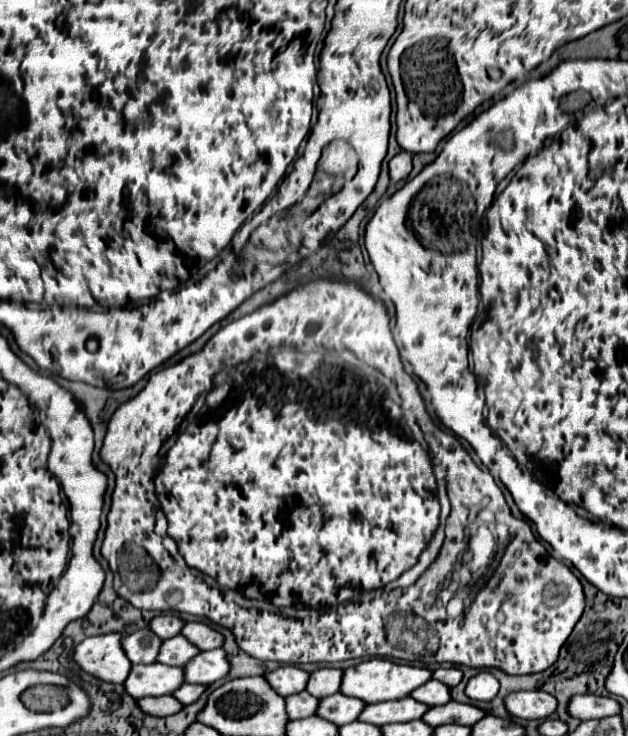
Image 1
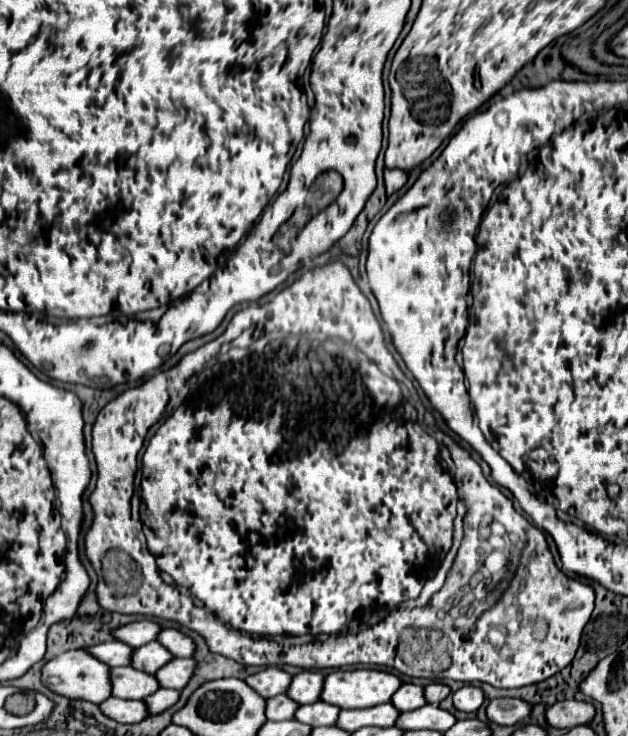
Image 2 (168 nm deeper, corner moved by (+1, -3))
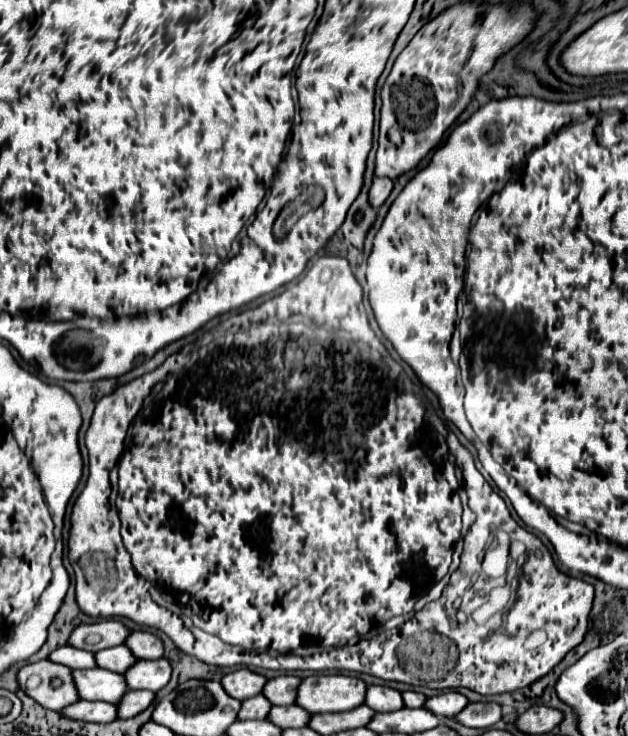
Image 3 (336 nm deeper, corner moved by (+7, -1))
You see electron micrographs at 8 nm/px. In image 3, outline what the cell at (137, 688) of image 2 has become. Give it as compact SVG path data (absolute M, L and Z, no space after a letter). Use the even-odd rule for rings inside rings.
M80 669L72 673L76 681L76 691L84 701L106 701L118 703L122 695L128 691L124 675L112 673L106 669Z

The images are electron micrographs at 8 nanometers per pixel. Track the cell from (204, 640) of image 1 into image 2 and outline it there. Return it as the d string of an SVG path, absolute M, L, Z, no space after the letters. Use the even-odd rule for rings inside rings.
M162 629L158 641L172 651L176 657L192 657L194 655L194 639L184 635L178 629Z

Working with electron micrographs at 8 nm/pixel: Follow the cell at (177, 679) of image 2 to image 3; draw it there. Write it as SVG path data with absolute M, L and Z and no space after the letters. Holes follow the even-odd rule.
M160 657L154 661L136 661L132 669L126 669L124 681L128 681L128 689L148 689L148 691L160 691L172 675L172 667L168 659Z

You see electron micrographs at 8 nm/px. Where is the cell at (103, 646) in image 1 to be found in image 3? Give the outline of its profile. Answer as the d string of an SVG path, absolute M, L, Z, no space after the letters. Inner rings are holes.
M44 659L38 663L24 665L18 671L16 679L18 679L18 687L28 697L38 701L46 709L58 711L58 709L64 709L66 705L72 705L74 701L78 701L78 693L76 693L70 673L72 671L68 667ZM54 679L60 681L58 687L52 685Z

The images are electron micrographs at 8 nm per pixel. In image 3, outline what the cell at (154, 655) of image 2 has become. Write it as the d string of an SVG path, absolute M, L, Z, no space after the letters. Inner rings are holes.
M116 645L112 649L104 649L94 655L96 667L100 669L112 669L114 673L124 673L130 665L136 663L136 657L130 653L126 645Z

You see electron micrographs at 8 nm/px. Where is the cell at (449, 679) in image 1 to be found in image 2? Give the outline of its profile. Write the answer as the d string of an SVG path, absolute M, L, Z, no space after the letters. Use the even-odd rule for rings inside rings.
M430 683L430 685L426 685L424 691L426 691L428 703L432 703L432 705L438 705L444 697L450 695L450 687L444 683Z

